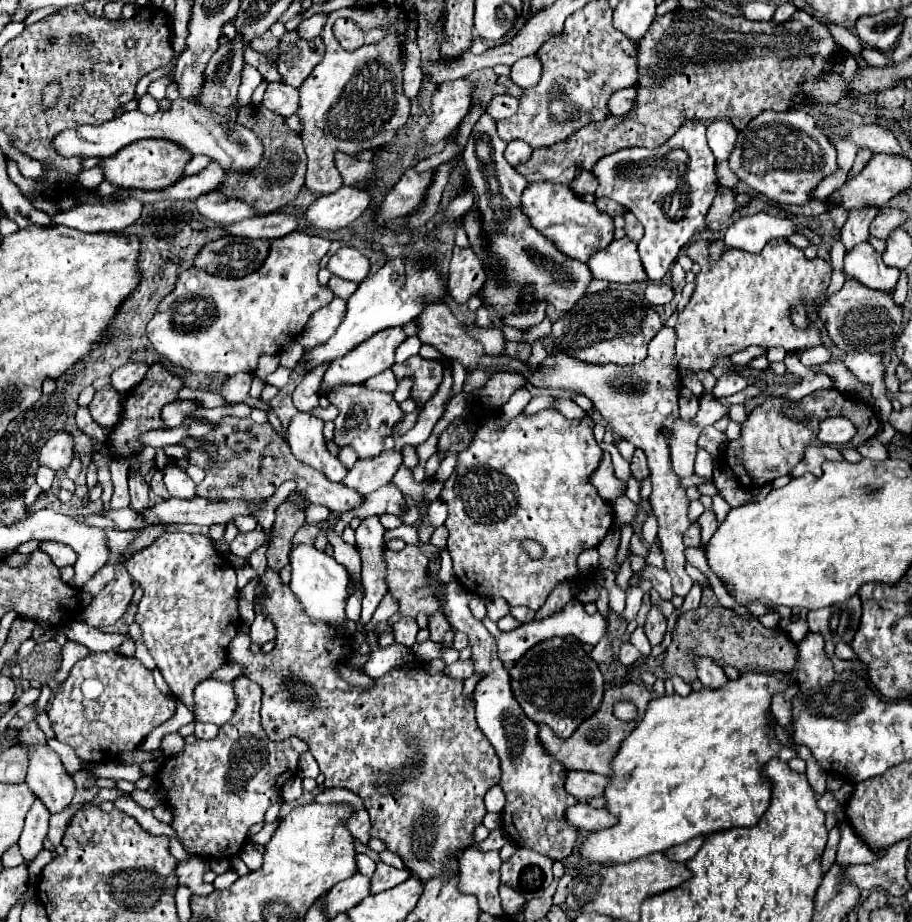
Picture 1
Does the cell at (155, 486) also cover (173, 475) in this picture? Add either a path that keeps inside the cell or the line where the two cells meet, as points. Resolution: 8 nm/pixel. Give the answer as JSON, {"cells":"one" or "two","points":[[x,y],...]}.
{"cells":"two","points":[[162,471],[164,484],[166,485],[166,488],[168,489],[168,492],[170,493],[171,497]]}

